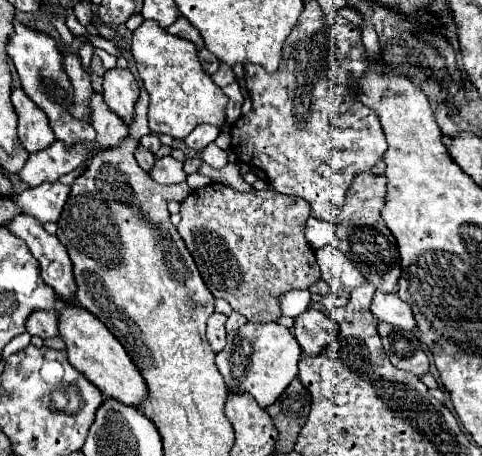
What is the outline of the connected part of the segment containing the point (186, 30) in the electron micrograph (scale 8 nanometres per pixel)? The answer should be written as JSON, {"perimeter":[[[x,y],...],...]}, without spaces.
{"perimeter":[[[183,16],[173,24],[173,26],[169,26],[167,28],[171,34],[177,34],[179,38],[185,38],[185,40],[189,40],[189,42],[193,42],[195,46],[197,46],[197,50],[203,50],[203,40],[201,40],[201,36],[199,36],[199,32],[193,28],[193,24],[189,24],[189,20],[185,20]]]}

